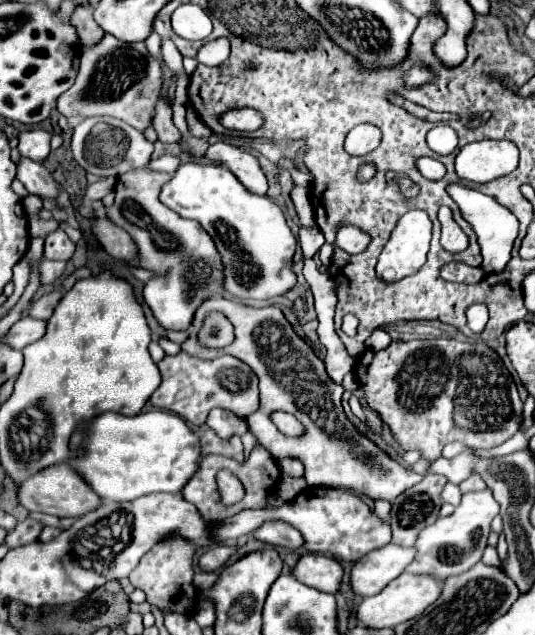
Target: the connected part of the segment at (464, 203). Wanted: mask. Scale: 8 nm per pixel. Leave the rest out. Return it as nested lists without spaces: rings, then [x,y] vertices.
[[[451,183],[447,187],[447,193],[457,203],[459,211],[461,211],[461,217],[473,227],[473,231],[477,235],[477,243],[479,243],[481,255],[483,255],[481,269],[485,273],[501,273],[511,259],[513,241],[519,235],[519,221],[517,221],[517,217],[507,207],[499,205],[493,197],[489,197],[489,195],[477,191],[477,189],[465,187],[461,183]]]

